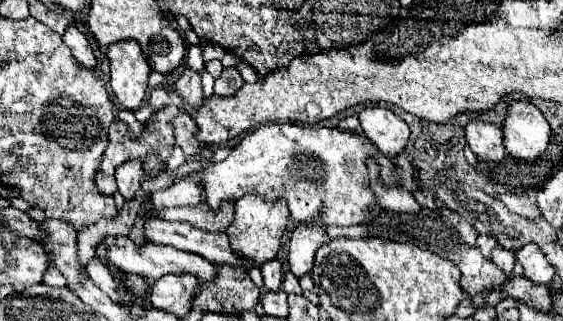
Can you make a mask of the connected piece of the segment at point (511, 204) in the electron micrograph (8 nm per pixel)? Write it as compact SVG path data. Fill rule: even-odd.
M501 194L497 196L511 212L523 216L523 218L537 218L541 216L537 204L527 194Z

